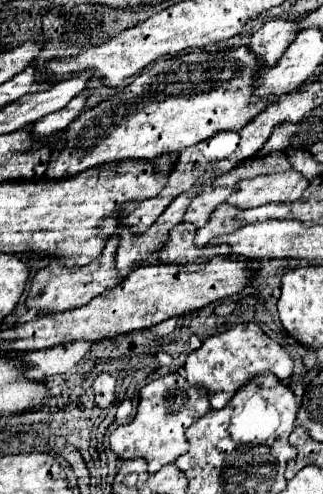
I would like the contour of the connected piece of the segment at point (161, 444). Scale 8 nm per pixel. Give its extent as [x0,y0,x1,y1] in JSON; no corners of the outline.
[110,373,210,473]

